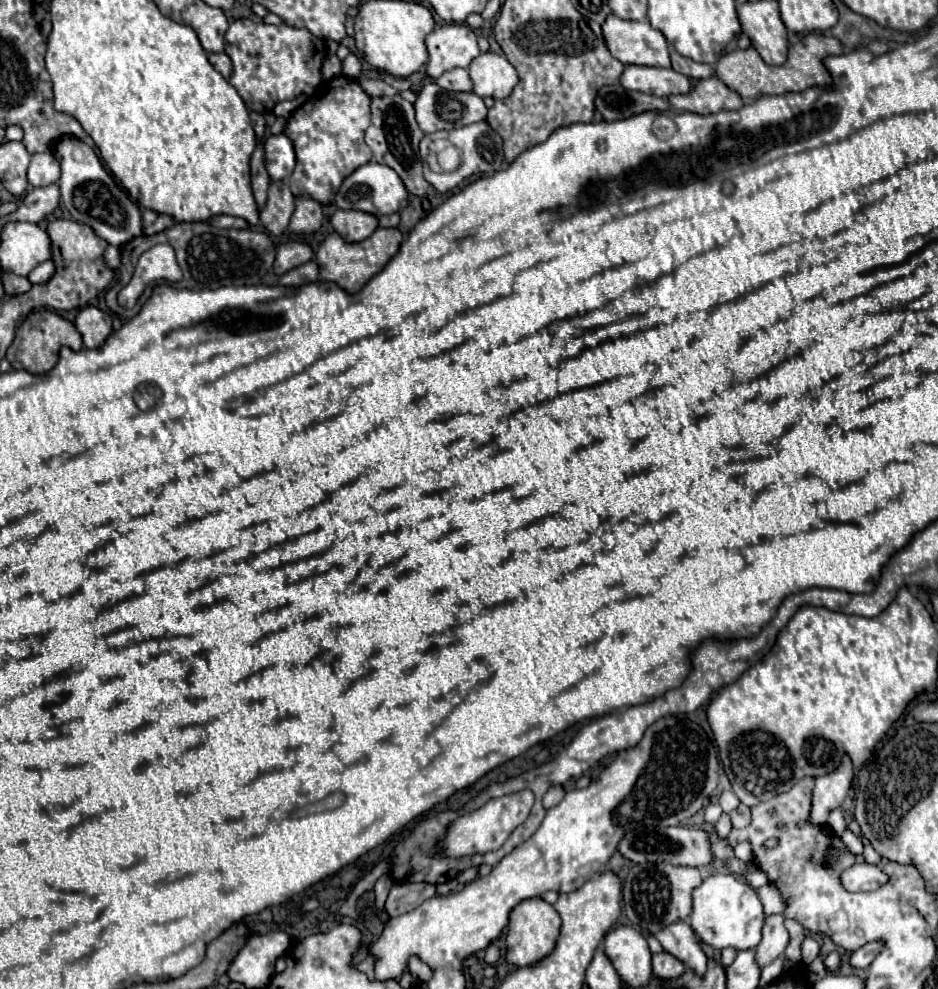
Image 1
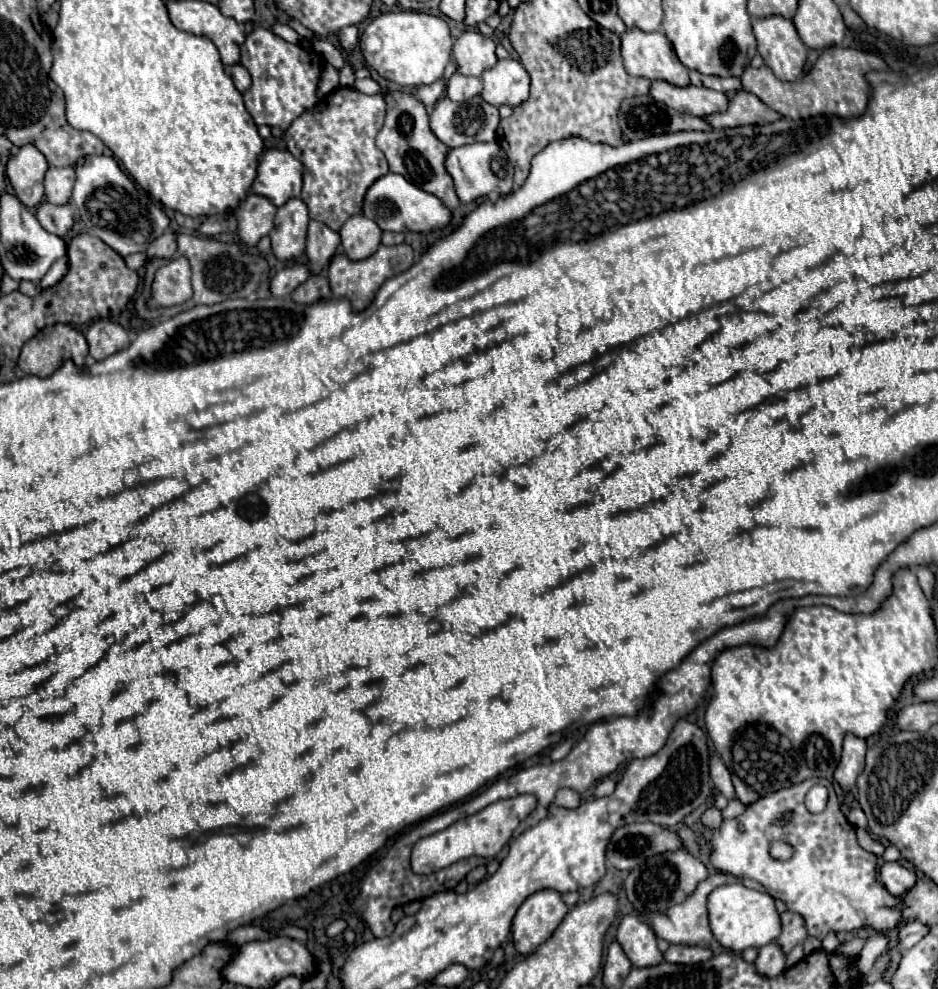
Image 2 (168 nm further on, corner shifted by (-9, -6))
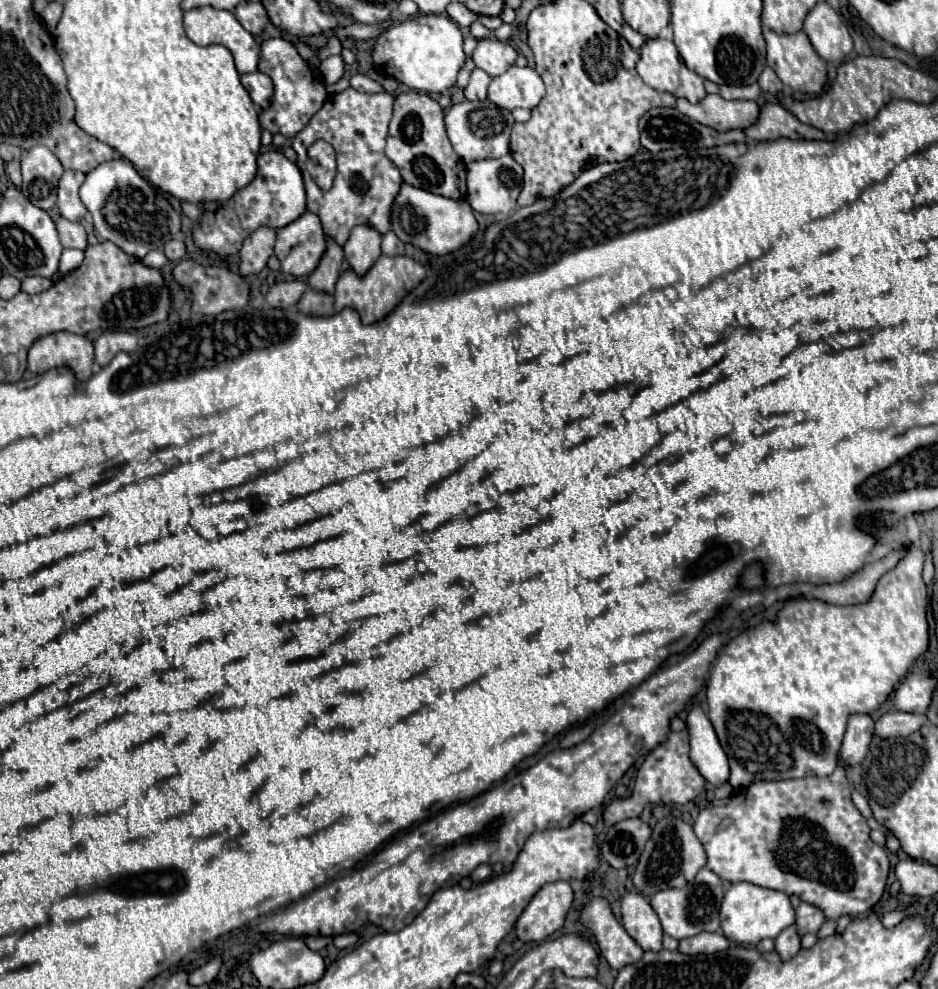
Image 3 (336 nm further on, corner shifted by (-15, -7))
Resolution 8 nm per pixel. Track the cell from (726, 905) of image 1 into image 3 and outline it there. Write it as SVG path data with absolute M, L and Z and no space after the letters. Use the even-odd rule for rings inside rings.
M733 883L721 903L721 929L729 941L741 945L757 945L761 939L775 939L785 927L795 923L795 909L783 891L765 889L753 883Z

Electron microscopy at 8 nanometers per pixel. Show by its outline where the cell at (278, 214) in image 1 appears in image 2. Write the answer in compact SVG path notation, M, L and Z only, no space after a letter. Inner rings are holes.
M299 198L287 200L277 208L275 228L271 230L271 248L279 260L299 258L305 250L309 214Z

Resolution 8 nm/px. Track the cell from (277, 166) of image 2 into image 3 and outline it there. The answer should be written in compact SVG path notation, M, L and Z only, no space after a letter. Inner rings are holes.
M265 151L257 157L255 179L239 189L231 199L223 203L203 201L203 213L193 229L193 243L203 251L213 251L223 257L239 253L245 237L249 237L261 225L271 229L283 229L305 213L305 187L301 171L281 151Z

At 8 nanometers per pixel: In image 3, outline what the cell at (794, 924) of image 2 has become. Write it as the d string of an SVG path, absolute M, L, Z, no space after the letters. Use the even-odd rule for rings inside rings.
M801 903L797 907L797 927L799 927L801 935L819 931L819 927L823 923L825 923L825 915L823 915L823 911L819 907L815 907L811 903Z

